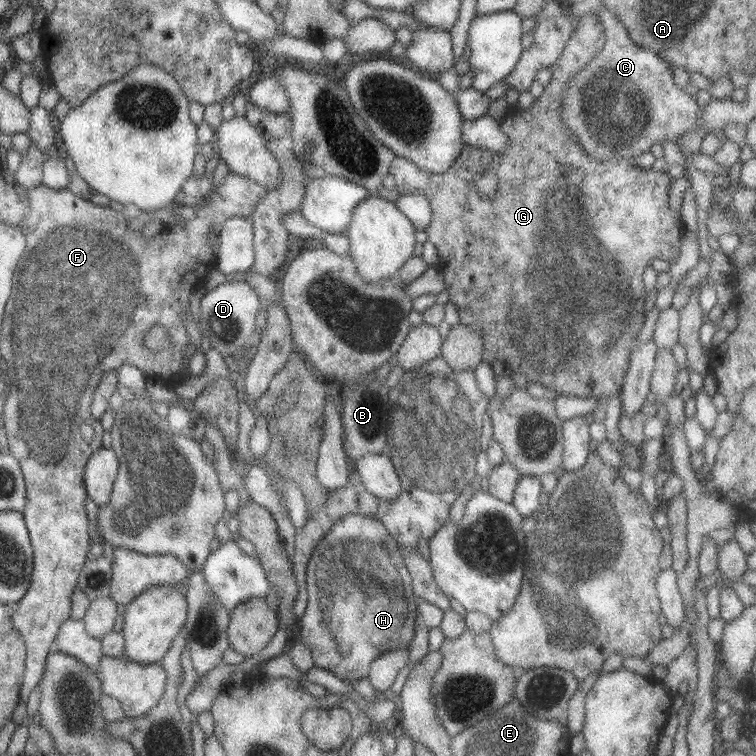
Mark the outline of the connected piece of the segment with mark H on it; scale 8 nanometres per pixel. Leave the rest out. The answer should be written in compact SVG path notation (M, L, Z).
M351 514L343 516L337 523L329 528L329 531L318 540L311 556L306 564L304 585L306 588L306 607L303 615L299 620L299 640L303 642L303 646L309 650L312 659L312 667L324 669L327 672L333 673L343 681L347 680L364 680L367 678L369 664L380 656L381 653L387 653L395 649L408 649L409 642L414 635L414 618L416 616L417 600L414 598L410 586L410 576L405 572L405 565L401 564L400 547L395 540L391 539L388 533L383 529L383 526L374 518L362 516L361 514Z

